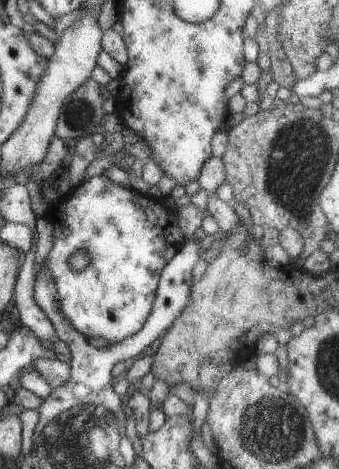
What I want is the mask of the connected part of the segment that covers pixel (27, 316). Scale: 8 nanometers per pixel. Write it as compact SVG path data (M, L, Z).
M29 250L27 254L20 259L17 277L14 285L13 304L17 309L19 321L27 330L38 339L39 342L49 340L51 342L52 352L63 362L69 364L70 351L67 344L57 340L54 327L47 319L47 316L37 307L32 298L32 289L34 286L33 260L35 258L34 250Z

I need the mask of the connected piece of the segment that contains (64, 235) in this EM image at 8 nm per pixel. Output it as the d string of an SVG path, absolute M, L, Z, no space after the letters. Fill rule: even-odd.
M100 175L59 192L51 202L52 207L44 212L43 218L53 227L53 242L43 268L49 270L49 278L53 280L53 292L57 294L61 316L83 338L88 340L98 336L107 340L109 345L117 344L141 330L149 316L161 270L185 242L176 212L165 210L159 200L111 184L107 175ZM81 249L89 255L88 264L78 272L70 270L68 258Z

